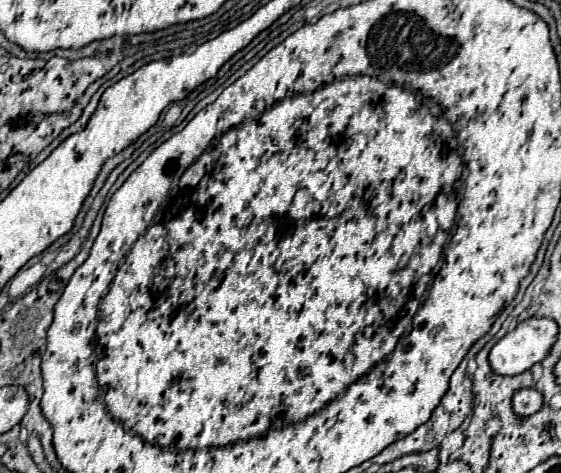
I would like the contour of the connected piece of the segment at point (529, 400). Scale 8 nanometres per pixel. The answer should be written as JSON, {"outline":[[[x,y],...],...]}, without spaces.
{"outline":[[[532,388],[518,390],[512,398],[512,410],[516,416],[532,416],[542,408],[542,394],[534,392]]]}

